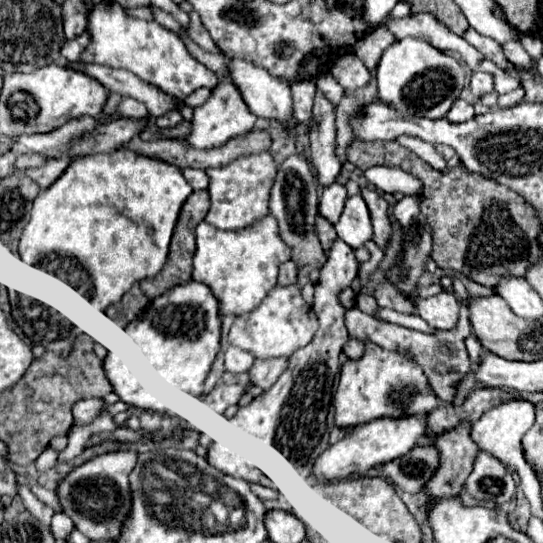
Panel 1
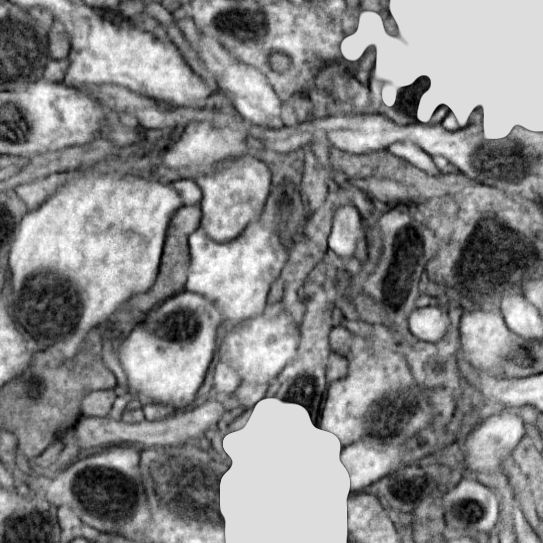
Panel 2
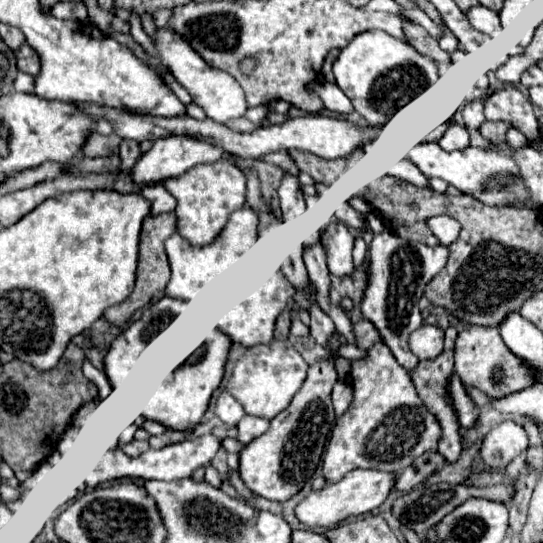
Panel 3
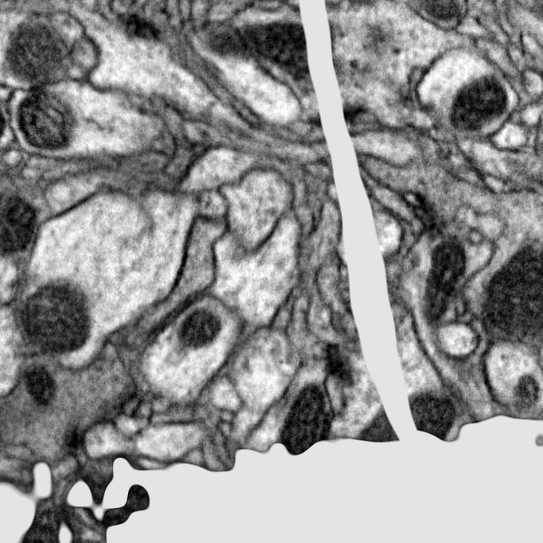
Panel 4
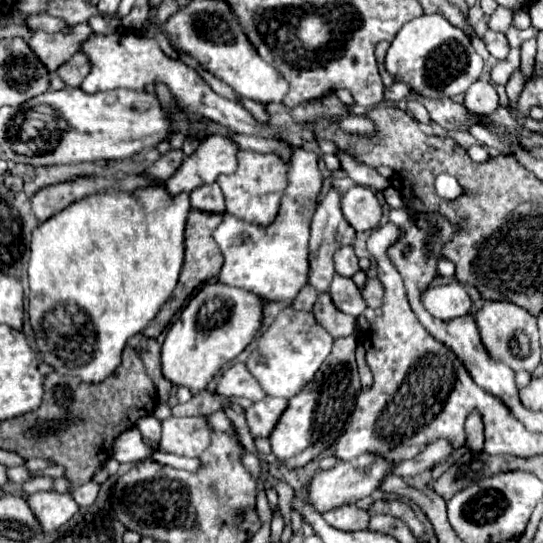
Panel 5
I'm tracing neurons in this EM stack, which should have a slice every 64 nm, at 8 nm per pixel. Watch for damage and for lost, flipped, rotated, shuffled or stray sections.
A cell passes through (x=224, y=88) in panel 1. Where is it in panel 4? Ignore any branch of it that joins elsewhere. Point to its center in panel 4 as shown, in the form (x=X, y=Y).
(x=218, y=166)

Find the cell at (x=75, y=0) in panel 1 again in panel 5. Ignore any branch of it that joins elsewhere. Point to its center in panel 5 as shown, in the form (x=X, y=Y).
(x=73, y=73)

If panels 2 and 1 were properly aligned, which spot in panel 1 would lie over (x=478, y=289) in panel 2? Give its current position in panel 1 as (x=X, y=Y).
(x=484, y=281)

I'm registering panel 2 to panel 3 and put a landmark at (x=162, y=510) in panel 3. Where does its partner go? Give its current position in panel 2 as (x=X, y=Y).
(x=154, y=480)

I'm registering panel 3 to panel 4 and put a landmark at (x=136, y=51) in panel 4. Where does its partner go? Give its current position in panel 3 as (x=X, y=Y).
(x=83, y=54)

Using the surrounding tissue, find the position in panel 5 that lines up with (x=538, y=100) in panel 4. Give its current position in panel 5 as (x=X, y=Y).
(x=502, y=60)

